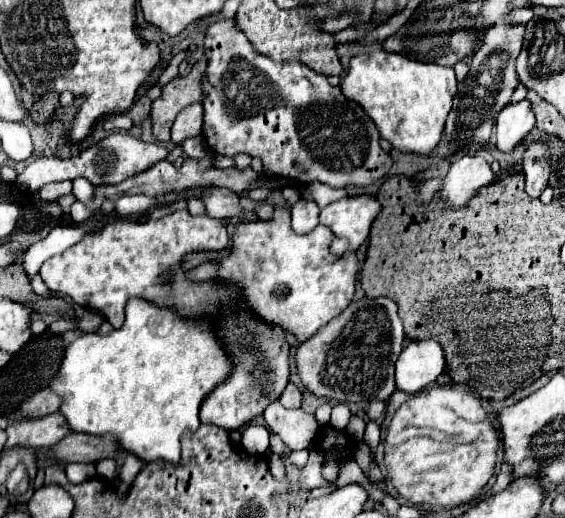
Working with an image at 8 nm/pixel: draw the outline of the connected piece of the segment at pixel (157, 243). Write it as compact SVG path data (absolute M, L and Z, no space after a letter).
M176 210L160 220L116 218L100 232L86 234L66 252L46 260L40 268L40 276L52 292L66 294L76 304L98 310L114 328L124 324L124 306L132 296L162 308L174 308L186 320L206 320L222 342L232 368L228 378L204 398L200 422L236 430L264 414L284 392L290 376L290 344L282 326L274 326L248 310L238 284L218 280L192 282L188 278L182 266L186 254L202 250L220 252L226 250L228 244L230 238L224 222L206 214L192 216L188 210Z

